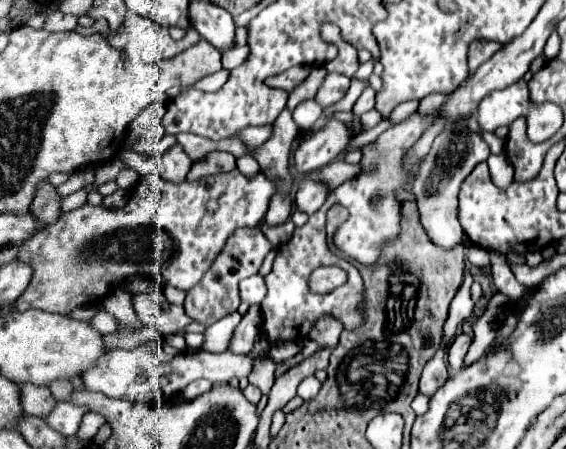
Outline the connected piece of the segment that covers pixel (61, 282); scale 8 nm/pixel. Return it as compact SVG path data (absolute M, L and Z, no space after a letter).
M240 171L218 173L196 183L184 181L180 185L172 185L160 175L152 175L140 179L128 203L120 209L92 207L86 203L76 211L64 213L56 223L36 231L34 237L20 245L18 261L30 263L34 267L34 275L28 289L18 297L16 309L40 309L68 315L84 303L103 300L114 286L142 273L154 275L164 285L188 291L200 281L236 227L254 227L264 219L272 193L274 183L262 173L254 179L246 179Z

